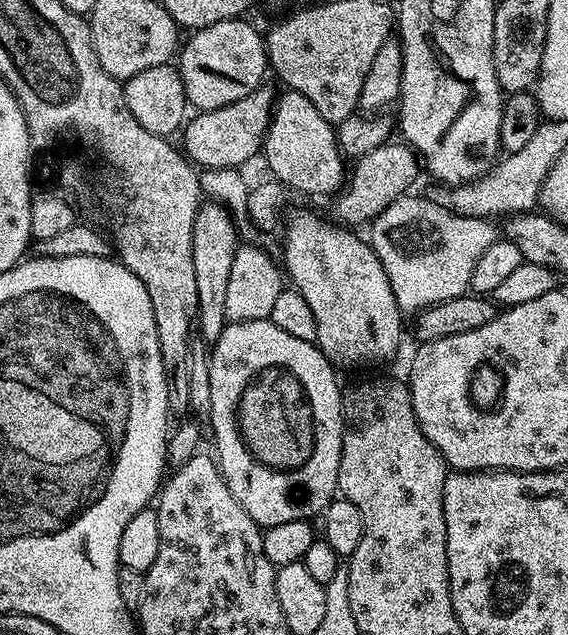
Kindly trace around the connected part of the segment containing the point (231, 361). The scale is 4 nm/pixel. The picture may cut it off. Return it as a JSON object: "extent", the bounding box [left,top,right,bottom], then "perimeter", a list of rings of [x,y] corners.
{"extent":[209,319,343,528],"perimeter":[[[270,319],[261,321],[245,321],[244,323],[228,323],[223,328],[221,337],[210,348],[211,364],[209,365],[209,389],[211,390],[211,422],[209,430],[215,434],[215,451],[223,479],[229,485],[233,497],[249,513],[249,517],[260,528],[273,525],[285,525],[285,521],[308,521],[322,516],[323,510],[336,498],[339,485],[339,462],[341,461],[341,445],[343,444],[343,395],[339,391],[339,383],[335,380],[336,368],[327,360],[326,355],[315,343],[306,343],[297,337],[285,333],[285,329],[277,329]]]}

